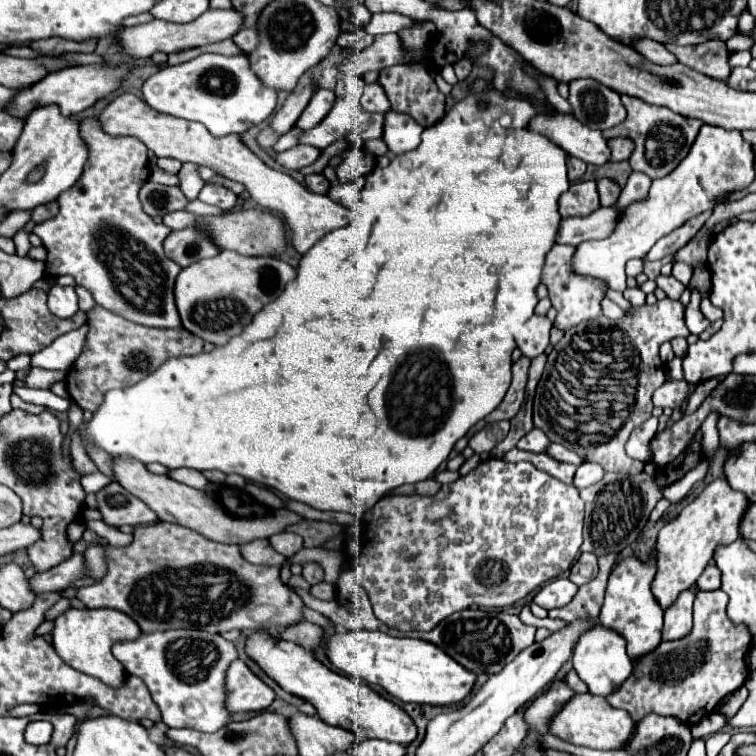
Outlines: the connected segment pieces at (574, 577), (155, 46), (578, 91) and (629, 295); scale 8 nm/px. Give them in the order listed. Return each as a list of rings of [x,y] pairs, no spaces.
[[[581,554],[579,560],[573,564],[571,568],[571,574],[569,574],[569,580],[577,586],[583,586],[587,584],[589,580],[593,580],[597,576],[597,556],[593,554]]]
[[[211,8],[203,16],[195,18],[193,22],[187,22],[187,24],[173,24],[173,22],[163,22],[163,20],[151,20],[147,24],[121,28],[117,32],[117,42],[121,44],[125,54],[129,54],[133,58],[149,58],[155,52],[173,54],[173,52],[181,52],[181,50],[189,50],[189,48],[197,48],[197,46],[207,46],[207,44],[231,38],[233,34],[237,34],[237,30],[241,26],[243,26],[243,18],[233,8],[231,10],[213,10]]]
[[[589,78],[569,82],[569,102],[579,122],[599,130],[613,128],[627,116],[621,96]]]
[[[635,286],[635,288],[627,288],[627,290],[623,292],[623,296],[625,296],[633,306],[641,306],[641,304],[645,304],[645,292],[643,292],[639,286]]]

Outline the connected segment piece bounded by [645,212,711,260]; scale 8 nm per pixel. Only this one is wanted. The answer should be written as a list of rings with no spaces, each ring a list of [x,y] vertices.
[[[705,212],[705,214],[699,214],[697,218],[691,218],[689,222],[685,222],[685,226],[681,226],[679,230],[673,230],[671,234],[667,234],[665,238],[661,238],[653,248],[651,252],[647,254],[645,260],[661,260],[663,256],[669,256],[669,254],[675,254],[679,248],[683,248],[691,238],[695,238],[695,234],[703,228],[703,224],[707,222],[711,214]]]

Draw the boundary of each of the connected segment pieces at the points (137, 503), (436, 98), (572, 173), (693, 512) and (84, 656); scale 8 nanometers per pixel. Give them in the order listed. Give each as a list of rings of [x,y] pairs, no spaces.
[[[115,482],[97,492],[97,508],[103,514],[103,522],[115,528],[123,524],[149,526],[159,520],[145,502],[141,502],[137,496],[129,494]]]
[[[397,64],[397,66],[385,68],[385,70],[379,72],[377,82],[385,90],[389,102],[391,102],[391,110],[393,112],[401,112],[401,114],[409,114],[423,128],[433,126],[435,122],[439,122],[445,116],[445,94],[439,92],[435,80],[419,64],[417,66],[415,64],[413,66]]]
[[[569,158],[569,180],[571,180],[571,182],[579,180],[579,178],[585,174],[585,168],[587,168],[587,164],[585,164],[583,160],[579,160],[579,158]]]
[[[719,478],[713,480],[691,504],[687,504],[675,520],[667,522],[659,530],[655,544],[657,574],[653,578],[651,592],[663,610],[667,610],[681,592],[689,590],[697,582],[719,544],[731,544],[739,538],[739,522],[747,504],[745,494],[739,494],[725,482],[725,478]]]
[[[69,608],[61,616],[55,618],[53,626],[53,648],[55,652],[75,670],[85,672],[93,678],[99,678],[101,682],[117,688],[125,680],[125,670],[123,666],[115,660],[111,654],[111,644],[119,640],[135,640],[141,634],[137,622],[129,618],[127,614],[113,610],[113,608],[97,608],[97,610],[77,610]]]

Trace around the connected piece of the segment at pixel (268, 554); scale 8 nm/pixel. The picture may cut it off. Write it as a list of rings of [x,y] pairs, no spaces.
[[[253,540],[247,544],[239,546],[241,556],[245,560],[249,560],[251,564],[263,564],[263,566],[279,566],[281,562],[285,562],[285,558],[281,554],[277,554],[271,546],[269,540]]]

